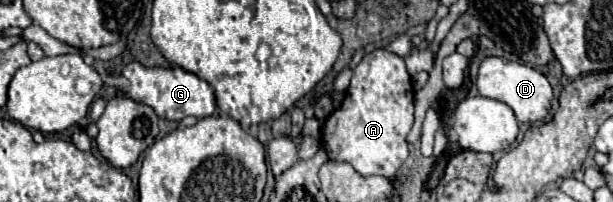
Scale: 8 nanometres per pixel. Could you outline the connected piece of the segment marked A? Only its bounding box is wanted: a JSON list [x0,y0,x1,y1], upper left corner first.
[322,51,414,177]

